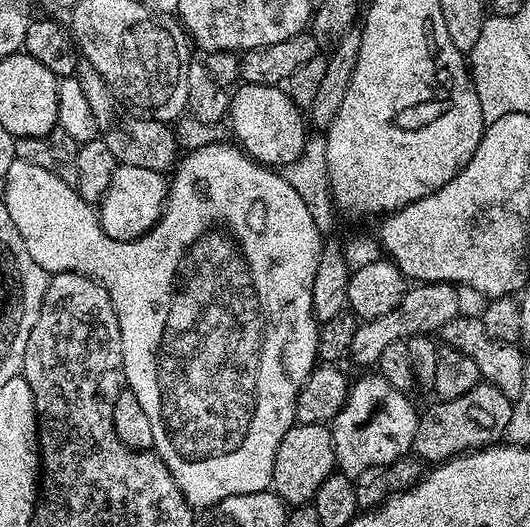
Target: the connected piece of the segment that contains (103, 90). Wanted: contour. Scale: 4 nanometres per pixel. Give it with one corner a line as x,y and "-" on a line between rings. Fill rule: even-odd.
77,62
74,78
78,85
82,85
82,93
94,112
94,125
98,125
99,139
110,148
110,153
114,153
117,164
138,165
138,169
154,169
161,173
171,172
175,168
182,148
175,130
169,124
133,113
125,107
110,85
106,85
102,73
98,73
98,69
94,69
90,62

